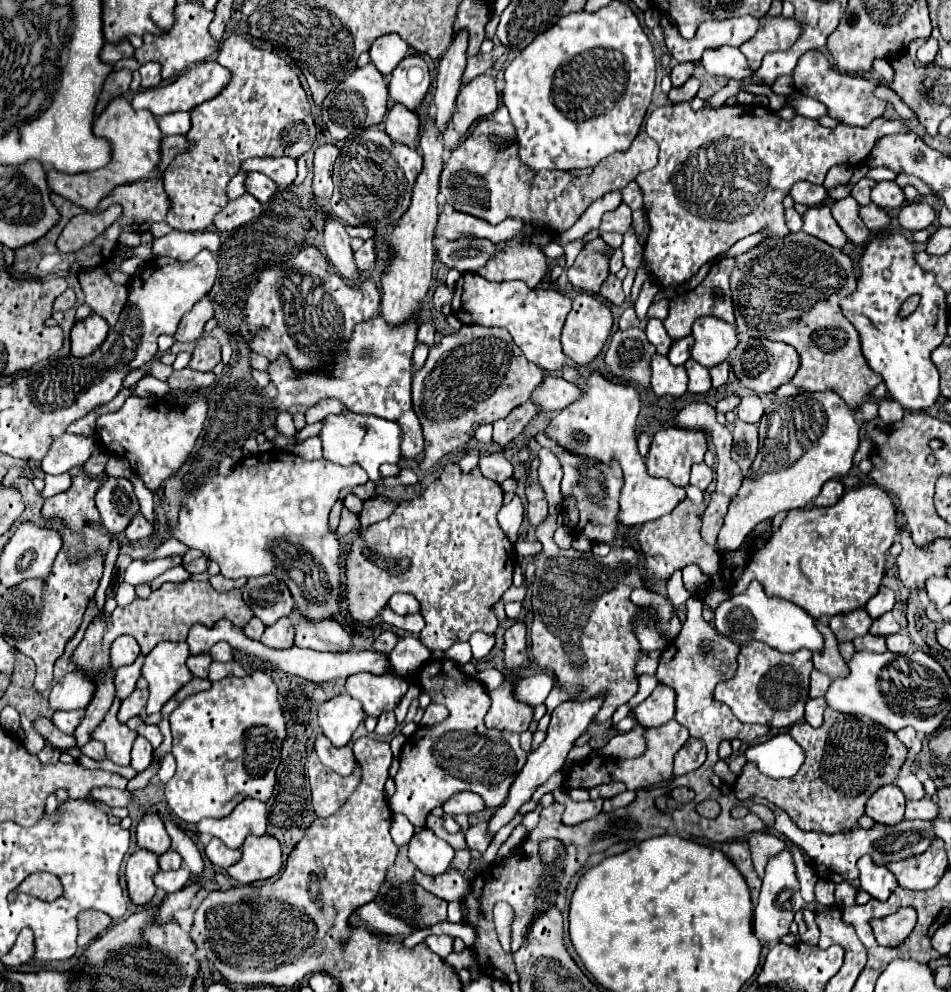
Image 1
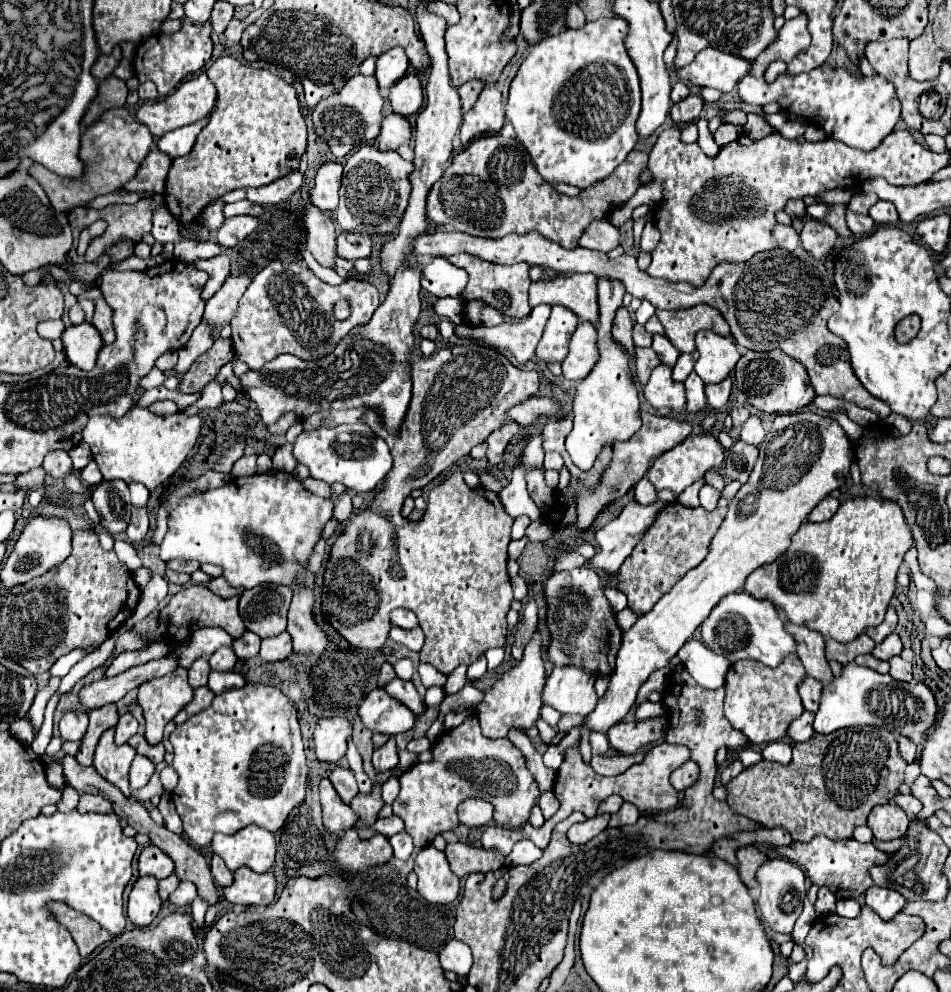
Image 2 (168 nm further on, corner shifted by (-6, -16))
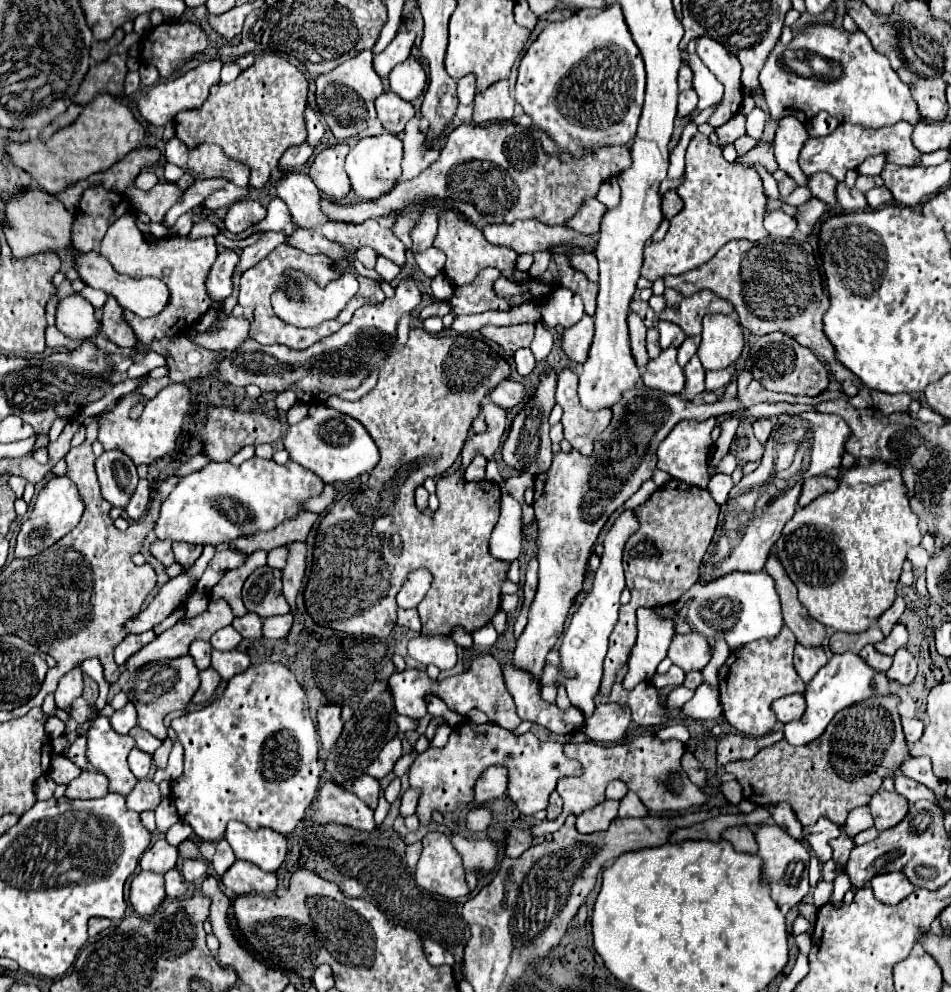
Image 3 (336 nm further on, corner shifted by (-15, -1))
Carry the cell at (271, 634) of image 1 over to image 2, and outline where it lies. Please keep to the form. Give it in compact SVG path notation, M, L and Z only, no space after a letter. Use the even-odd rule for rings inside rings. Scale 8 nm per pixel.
M281 632L279 636L273 636L273 638L265 638L261 642L259 658L263 662L279 662L279 660L289 658L291 654L293 654L293 644L287 632Z

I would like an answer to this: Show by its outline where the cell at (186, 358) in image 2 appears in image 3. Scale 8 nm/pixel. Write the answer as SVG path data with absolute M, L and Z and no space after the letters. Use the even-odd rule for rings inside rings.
M230 249L222 251L217 256L206 281L210 299L214 301L212 307L216 307L218 301L226 299L232 293L232 287L234 287L232 279L234 279L236 265L238 265L238 255L234 251L230 251Z

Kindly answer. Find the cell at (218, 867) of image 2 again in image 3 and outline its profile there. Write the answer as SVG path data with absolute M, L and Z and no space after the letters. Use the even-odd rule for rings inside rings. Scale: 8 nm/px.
M220 839L218 845L216 845L216 855L214 855L214 859L212 859L212 867L214 867L216 875L220 877L234 861L236 861L236 857L234 857L234 853L232 853L232 847L228 845L226 839Z

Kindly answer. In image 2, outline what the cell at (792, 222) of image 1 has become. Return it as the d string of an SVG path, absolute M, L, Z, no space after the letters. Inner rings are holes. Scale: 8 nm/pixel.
M777 224L773 230L773 236L777 240L777 244L789 252L793 252L795 248L799 248L799 234L793 230L793 226L781 226Z

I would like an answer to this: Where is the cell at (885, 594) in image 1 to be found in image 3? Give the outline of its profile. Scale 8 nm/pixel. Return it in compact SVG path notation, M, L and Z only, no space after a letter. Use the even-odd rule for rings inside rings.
M896 597L896 601L894 601L894 605L878 619L878 625L880 625L880 629L882 629L882 633L884 635L888 635L890 631L892 631L892 627L898 623L898 619L900 619L900 615L904 613L904 609L906 609L906 603L904 603L904 599L902 597Z

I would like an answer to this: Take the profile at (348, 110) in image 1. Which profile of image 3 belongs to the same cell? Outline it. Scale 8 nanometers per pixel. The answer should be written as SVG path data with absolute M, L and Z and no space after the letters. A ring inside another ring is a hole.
M362 51L356 57L344 61L330 73L316 77L316 101L318 109L324 115L328 129L340 141L358 137L366 131L368 119L376 117L374 99L384 91L380 77L372 67L372 51Z

